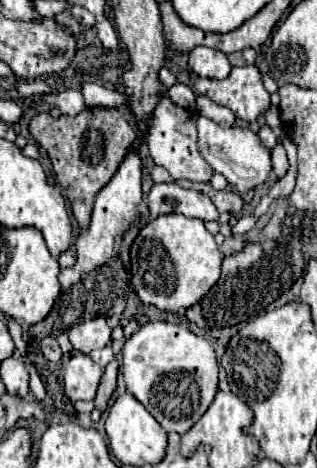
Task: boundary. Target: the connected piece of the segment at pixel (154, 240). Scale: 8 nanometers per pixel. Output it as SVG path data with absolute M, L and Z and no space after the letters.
M169 213L147 223L131 245L131 287L143 305L179 313L193 307L219 279L223 253L203 221Z

